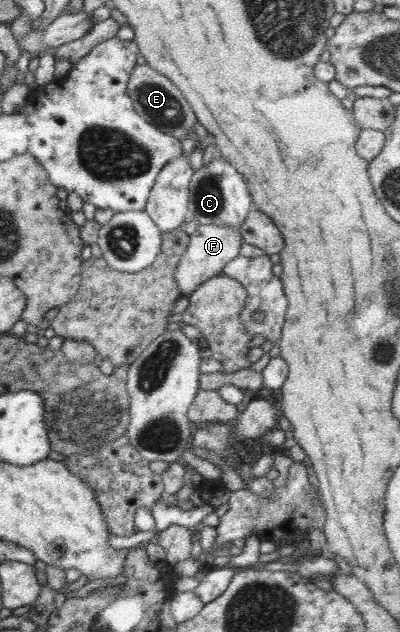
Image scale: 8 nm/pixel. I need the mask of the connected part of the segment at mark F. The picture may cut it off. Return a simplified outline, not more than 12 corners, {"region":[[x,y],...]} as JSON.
{"region":[[195,224],[175,282],[189,297],[239,256],[241,227]]}

